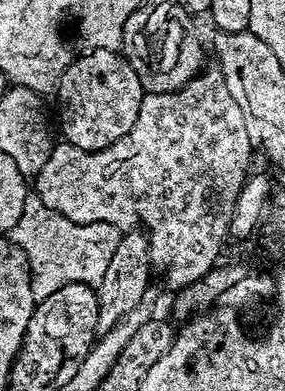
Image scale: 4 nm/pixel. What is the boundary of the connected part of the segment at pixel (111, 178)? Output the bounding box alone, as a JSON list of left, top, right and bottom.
[33,65,253,289]

